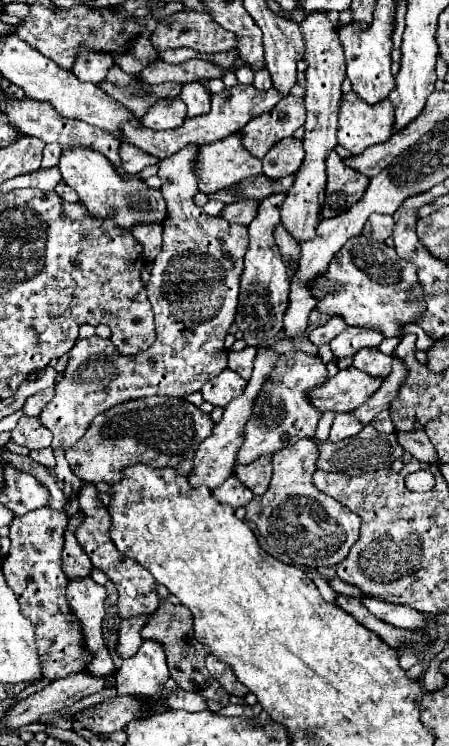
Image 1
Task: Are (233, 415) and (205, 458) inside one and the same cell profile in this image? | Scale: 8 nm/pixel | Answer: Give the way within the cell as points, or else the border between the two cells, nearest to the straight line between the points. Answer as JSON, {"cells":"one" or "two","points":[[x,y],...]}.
{"cells":"one","points":[[221,436]]}

